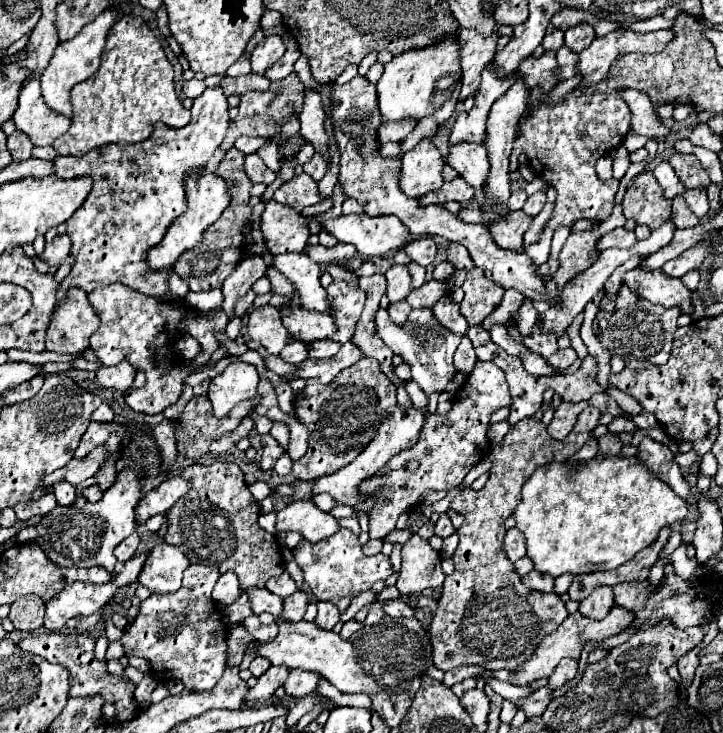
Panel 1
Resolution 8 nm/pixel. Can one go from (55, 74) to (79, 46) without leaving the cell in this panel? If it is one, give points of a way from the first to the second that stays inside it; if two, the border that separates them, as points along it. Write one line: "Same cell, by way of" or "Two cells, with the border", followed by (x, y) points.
Same cell, by way of (65, 59)

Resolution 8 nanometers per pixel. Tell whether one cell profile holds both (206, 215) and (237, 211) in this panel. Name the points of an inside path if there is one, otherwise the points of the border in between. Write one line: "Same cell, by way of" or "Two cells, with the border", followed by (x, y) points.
Two cells, with the border (189, 251), (197, 244), (200, 244), (204, 231), (210, 225), (215, 224), (224, 212), (224, 209), (227, 209), (230, 204), (226, 181), (216, 174)

